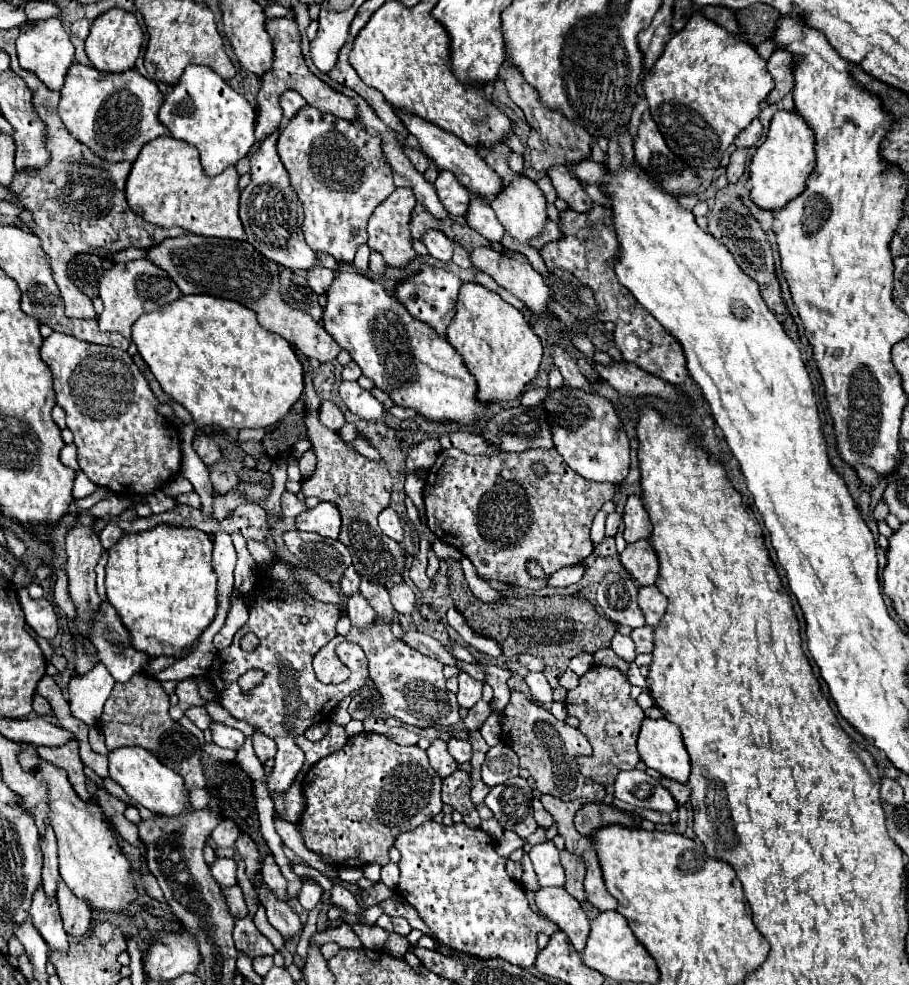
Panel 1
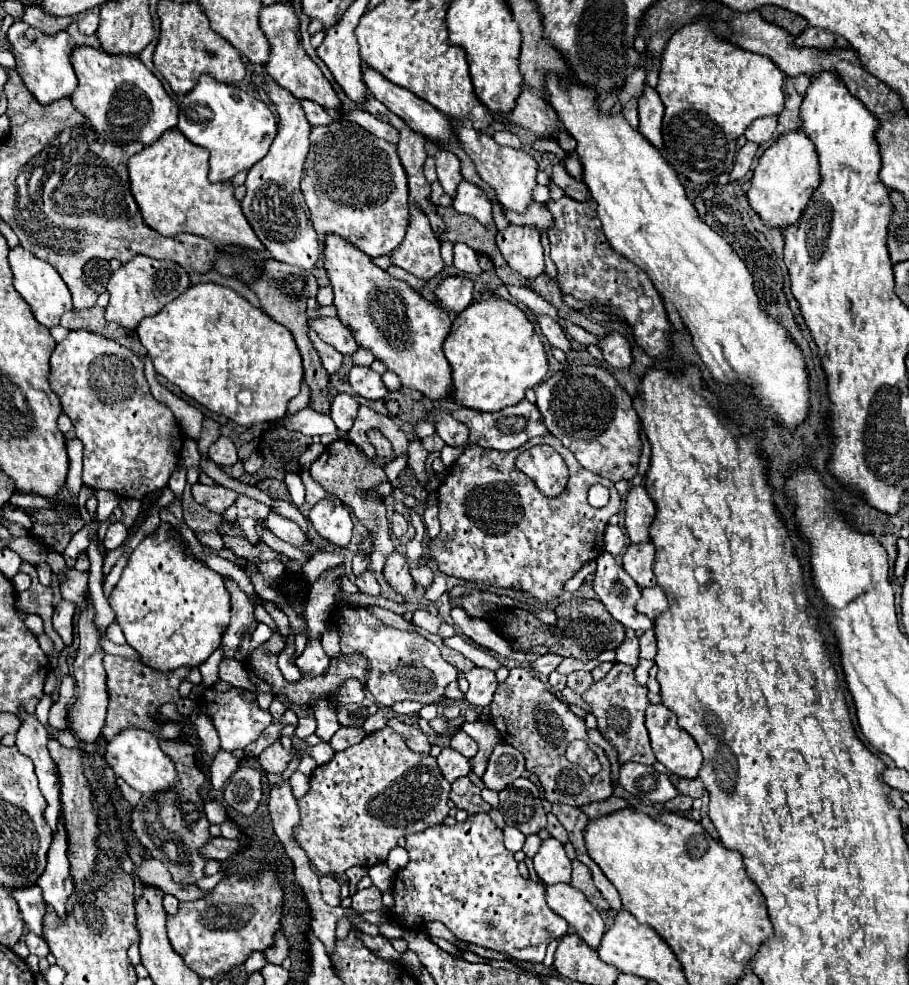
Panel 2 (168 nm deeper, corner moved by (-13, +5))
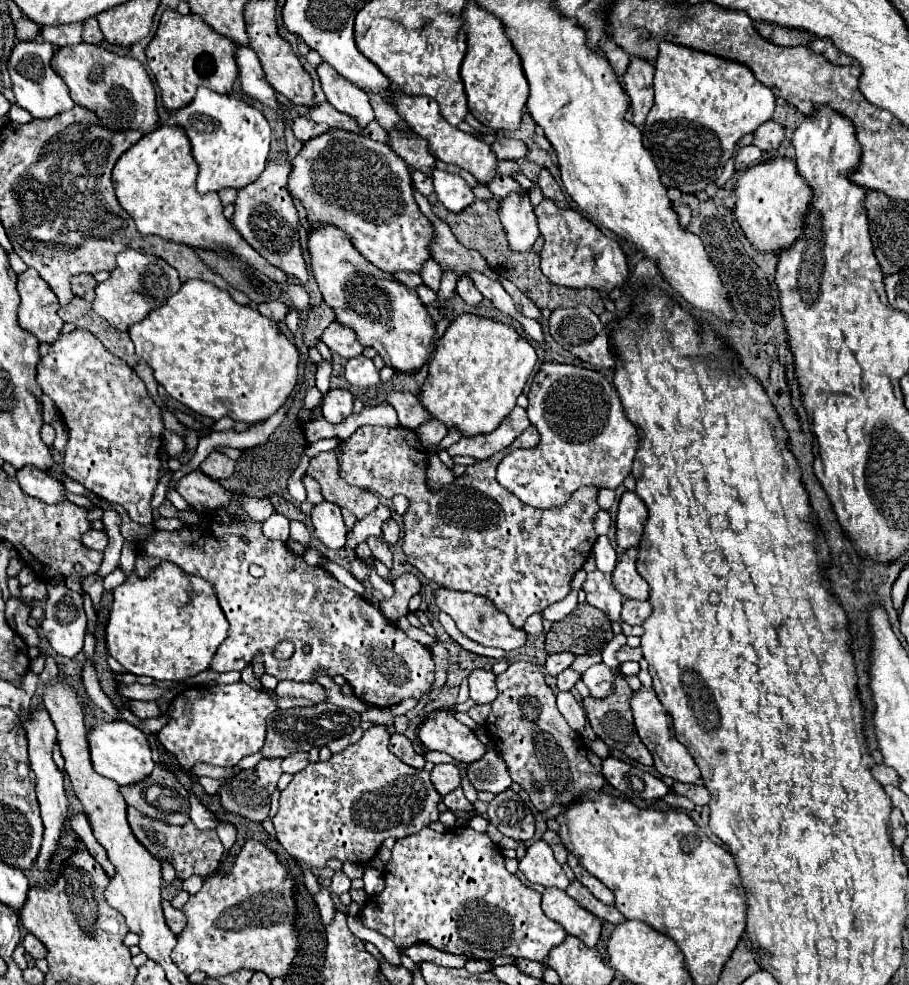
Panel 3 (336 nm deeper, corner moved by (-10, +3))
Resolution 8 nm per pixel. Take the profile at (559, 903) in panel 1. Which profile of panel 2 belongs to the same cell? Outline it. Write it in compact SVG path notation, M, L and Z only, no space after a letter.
M552 884L546 888L548 906L562 916L570 928L590 946L598 948L604 934L604 920L600 912L570 884Z

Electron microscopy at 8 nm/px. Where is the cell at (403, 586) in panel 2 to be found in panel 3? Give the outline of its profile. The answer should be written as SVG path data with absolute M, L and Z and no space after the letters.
M369 536L367 544L373 552L373 558L381 560L387 568L393 568L393 552L391 552L389 544L383 540L383 536Z

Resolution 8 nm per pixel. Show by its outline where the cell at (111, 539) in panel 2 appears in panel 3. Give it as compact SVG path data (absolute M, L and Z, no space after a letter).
M93 530L93 532L87 532L83 538L83 544L91 550L99 550L103 552L107 548L107 542L109 542L109 536L105 530Z

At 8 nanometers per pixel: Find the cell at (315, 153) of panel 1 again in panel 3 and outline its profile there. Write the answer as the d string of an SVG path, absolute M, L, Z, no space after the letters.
M331 128L329 132L307 140L301 152L293 158L293 170L289 174L289 192L305 208L309 226L335 226L343 230L353 242L353 246L383 272L419 272L423 262L431 256L429 242L433 238L433 228L429 220L421 214L413 198L409 168L405 168L405 160L393 156L393 150L383 142L375 142L369 136L337 128Z

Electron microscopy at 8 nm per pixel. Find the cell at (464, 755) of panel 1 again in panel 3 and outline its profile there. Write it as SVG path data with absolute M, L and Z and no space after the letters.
M449 712L429 714L419 730L419 740L427 750L445 752L465 764L471 764L485 754L485 744L479 742L475 732Z

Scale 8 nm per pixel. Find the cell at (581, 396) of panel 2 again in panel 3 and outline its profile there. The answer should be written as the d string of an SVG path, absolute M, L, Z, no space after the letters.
M545 362L543 368L535 374L527 396L529 420L541 432L541 444L529 450L513 450L501 460L497 468L497 480L501 486L505 486L529 506L555 508L565 504L569 500L569 494L579 486L617 488L619 484L623 484L623 480L631 474L633 458L639 446L639 434L637 428L625 418L615 386L609 384L609 380L599 370Z

